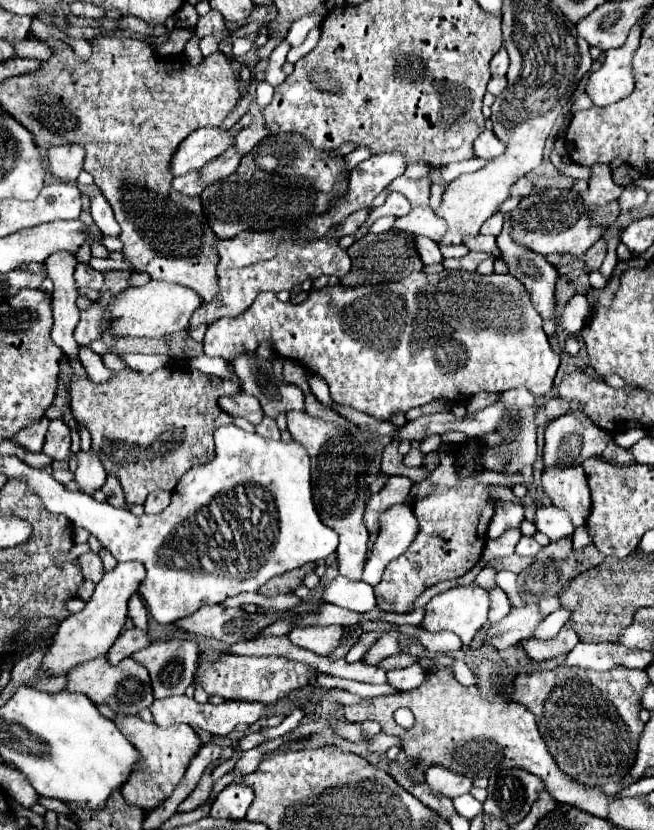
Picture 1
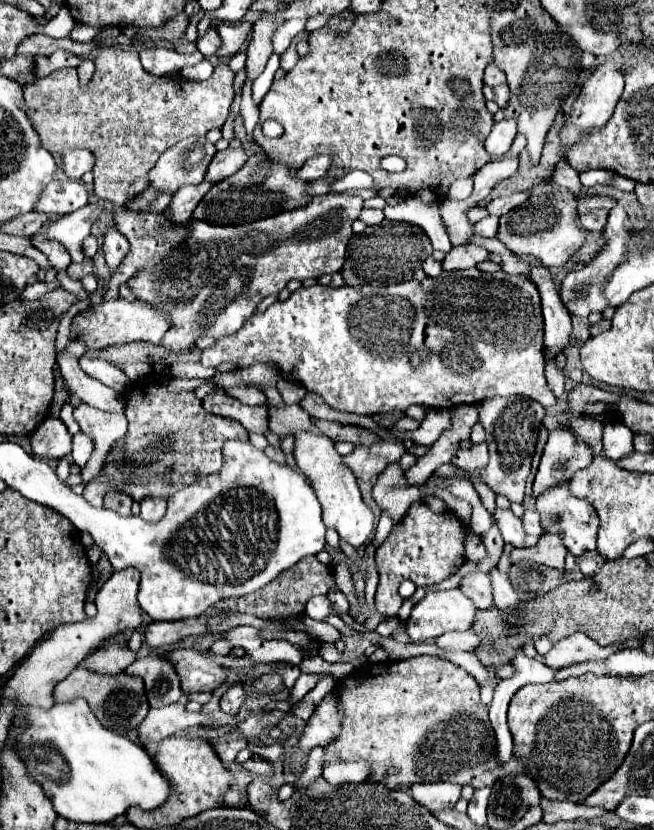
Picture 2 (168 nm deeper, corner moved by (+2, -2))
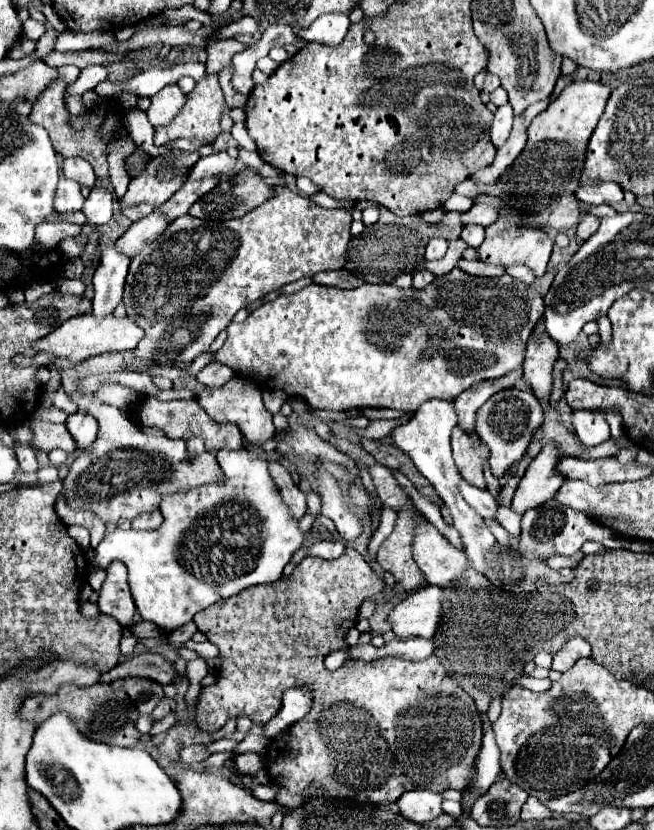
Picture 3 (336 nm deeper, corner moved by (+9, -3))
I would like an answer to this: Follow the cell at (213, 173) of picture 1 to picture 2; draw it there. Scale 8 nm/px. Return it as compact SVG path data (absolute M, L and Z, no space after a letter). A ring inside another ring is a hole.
M204 180L196 186L184 186L178 192L174 192L174 200L170 204L170 208L166 210L166 216L172 222L188 222L192 218L194 208L198 206L198 202L204 198L204 194L212 188L212 182Z

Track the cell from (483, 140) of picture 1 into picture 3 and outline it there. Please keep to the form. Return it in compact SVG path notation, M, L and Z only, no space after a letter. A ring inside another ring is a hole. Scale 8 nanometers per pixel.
M507 103L495 111L495 119L491 125L491 141L495 147L501 147L507 141L511 125L513 125L513 107Z

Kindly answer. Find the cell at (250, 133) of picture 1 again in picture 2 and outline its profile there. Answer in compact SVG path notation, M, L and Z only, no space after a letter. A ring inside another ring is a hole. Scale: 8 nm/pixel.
M244 146L234 148L234 150L232 150L232 148L222 150L222 152L218 152L218 154L214 156L214 160L210 162L208 172L206 172L206 180L210 180L210 182L220 182L220 180L232 176L234 172L238 172L238 170L244 166L246 160L248 160L248 154L246 154Z

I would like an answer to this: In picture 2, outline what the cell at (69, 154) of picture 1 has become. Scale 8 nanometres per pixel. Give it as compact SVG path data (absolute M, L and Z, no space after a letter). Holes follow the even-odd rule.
M68 150L62 154L62 170L68 178L80 180L84 172L90 172L94 166L94 156L88 150Z

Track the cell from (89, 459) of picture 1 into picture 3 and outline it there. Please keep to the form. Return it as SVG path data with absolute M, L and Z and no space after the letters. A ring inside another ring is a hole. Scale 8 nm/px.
M77 411L77 413L69 415L69 419L67 419L65 425L67 425L67 429L71 431L73 439L77 441L79 451L87 449L87 447L97 439L97 429L99 429L99 425L97 425L95 417L91 417L91 415L85 413L85 411Z

